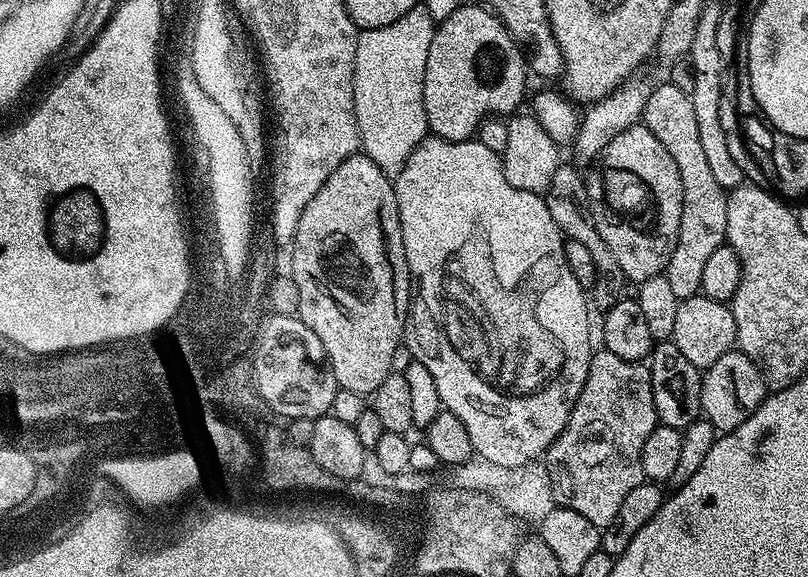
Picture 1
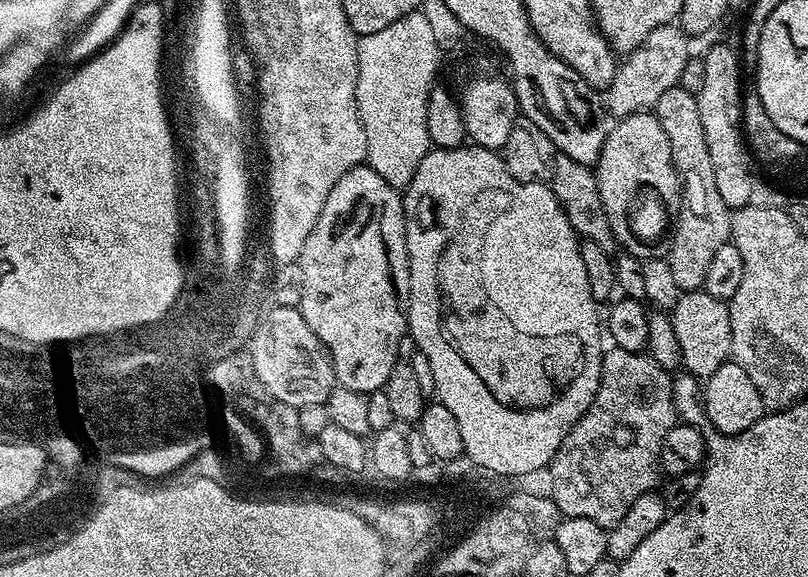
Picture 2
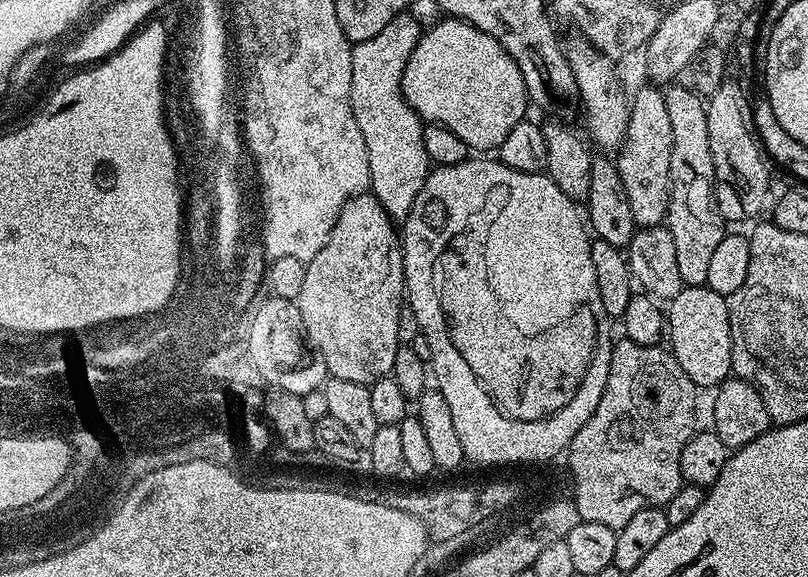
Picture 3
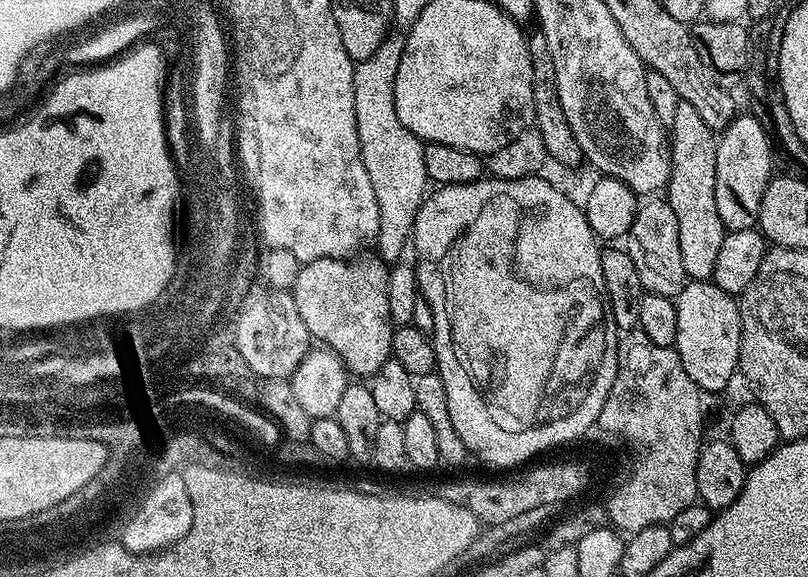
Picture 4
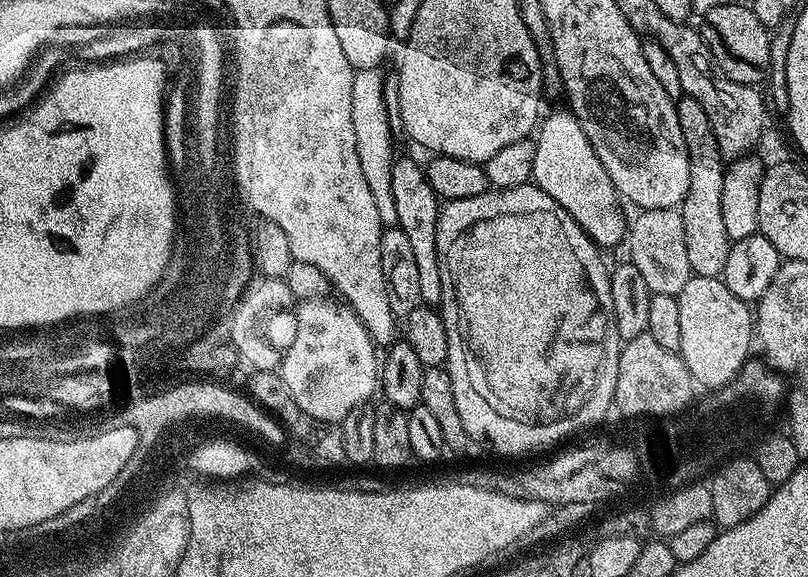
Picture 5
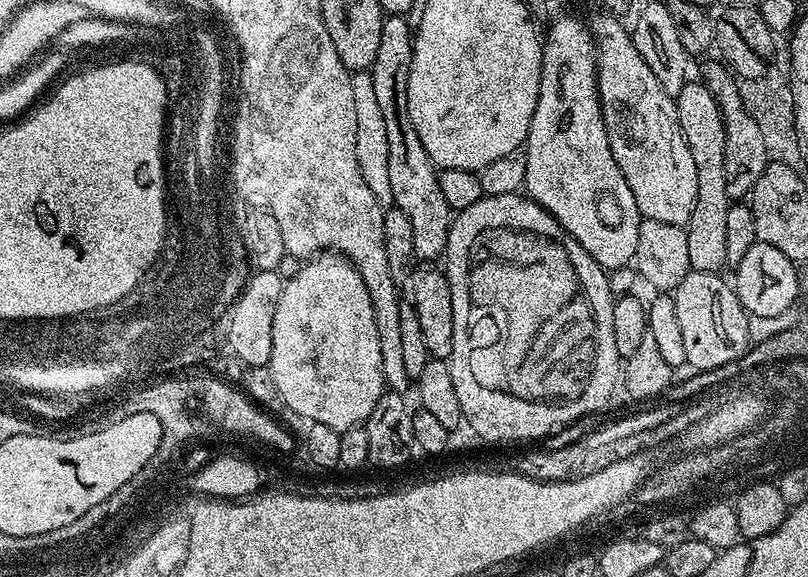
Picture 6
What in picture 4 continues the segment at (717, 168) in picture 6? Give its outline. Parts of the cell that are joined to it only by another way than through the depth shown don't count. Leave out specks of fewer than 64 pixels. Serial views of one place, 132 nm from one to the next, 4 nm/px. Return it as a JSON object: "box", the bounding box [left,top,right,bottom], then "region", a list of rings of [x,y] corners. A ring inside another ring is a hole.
{"box":[666,100,726,281],"region":[[[681,100],[678,102],[678,111],[674,113],[674,122],[670,126],[670,159],[672,169],[666,189],[666,199],[670,210],[674,210],[674,218],[678,218],[678,247],[682,249],[682,270],[686,270],[689,281],[707,280],[711,281],[714,274],[714,265],[718,259],[718,249],[726,235],[726,229],[722,218],[718,218],[718,202],[714,202],[714,190],[716,189],[716,157],[717,133],[702,117],[698,110],[690,106],[690,102]]]}

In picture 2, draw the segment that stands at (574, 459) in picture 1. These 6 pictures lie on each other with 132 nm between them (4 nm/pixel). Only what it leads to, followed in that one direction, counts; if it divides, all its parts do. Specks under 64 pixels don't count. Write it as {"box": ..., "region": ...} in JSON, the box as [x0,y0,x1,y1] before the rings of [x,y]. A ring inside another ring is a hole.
{"box":[550,346,678,530],"region":[[[615,346],[605,351],[598,394],[586,414],[582,414],[570,434],[566,434],[550,465],[550,495],[558,506],[561,517],[590,518],[590,522],[598,522],[598,526],[607,530],[626,515],[626,510],[630,510],[630,506],[638,498],[642,498],[642,494],[657,491],[656,483],[662,480],[662,438],[666,438],[666,434],[670,434],[670,430],[678,422],[672,401],[672,381],[669,369],[659,365],[647,351],[631,352]]]}

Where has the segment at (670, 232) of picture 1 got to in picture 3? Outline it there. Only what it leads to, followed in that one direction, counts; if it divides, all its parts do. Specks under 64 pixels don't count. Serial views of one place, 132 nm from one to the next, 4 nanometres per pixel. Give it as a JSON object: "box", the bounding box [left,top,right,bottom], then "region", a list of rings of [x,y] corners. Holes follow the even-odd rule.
{"box":[614,87,672,228],"region":[[[648,87],[652,88],[640,88],[636,93],[631,93],[624,143],[614,156],[630,210],[634,214],[634,222],[640,228],[655,228],[665,223],[670,191],[672,135],[666,98],[659,87]]]}

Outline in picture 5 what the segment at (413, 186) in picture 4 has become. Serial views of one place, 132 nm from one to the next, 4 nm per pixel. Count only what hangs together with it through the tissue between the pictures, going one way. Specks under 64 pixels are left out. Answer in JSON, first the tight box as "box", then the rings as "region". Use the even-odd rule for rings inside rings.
{"box":[350,68,398,226],"region":[[[371,68],[361,72],[353,71],[350,86],[350,122],[354,122],[354,146],[358,146],[358,162],[362,162],[362,175],[370,185],[370,194],[378,206],[378,218],[381,224],[392,226],[396,223],[394,210],[394,190],[392,189],[392,167],[398,155],[398,149],[392,145],[394,129],[390,126],[390,118],[386,110],[386,90],[384,89],[385,73],[380,68]]]}

